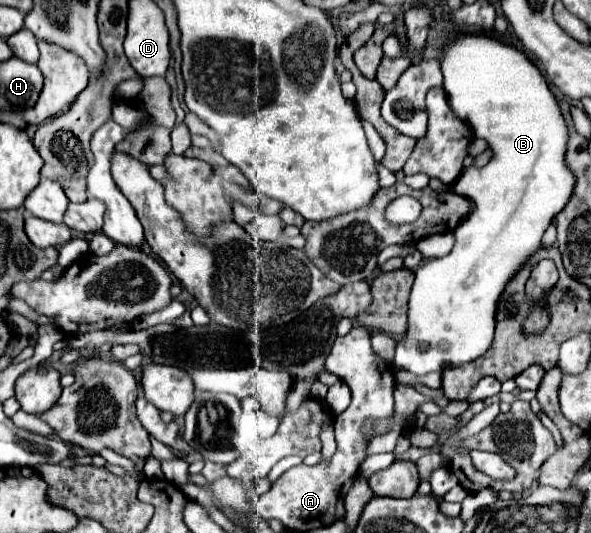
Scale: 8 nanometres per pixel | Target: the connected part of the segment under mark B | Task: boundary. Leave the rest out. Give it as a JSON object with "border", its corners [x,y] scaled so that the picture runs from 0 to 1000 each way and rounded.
{"border":[[[780,66],[773,69],[766,81],[760,81],[746,103],[746,129],[750,129],[750,144],[753,144],[753,159],[750,167],[756,171],[756,182],[760,182],[760,193],[766,201],[766,208],[787,223],[804,257],[817,257],[827,276],[834,280],[834,298],[824,306],[819,313],[807,315],[804,311],[794,311],[783,317],[783,325],[777,328],[777,336],[770,340],[766,347],[766,358],[797,373],[800,377],[800,396],[794,400],[790,411],[783,411],[783,418],[777,418],[777,426],[770,430],[770,463],[760,478],[746,482],[746,486],[723,486],[712,501],[706,501],[702,508],[702,531],[699,531],[699,542],[695,542],[695,557],[692,557],[692,621],[685,625],[685,632],[675,636],[672,644],[672,655],[668,655],[668,670],[665,670],[665,685],[672,696],[695,696],[699,704],[723,704],[729,696],[750,696],[756,685],[760,689],[773,689],[773,685],[787,685],[807,670],[814,670],[831,640],[834,640],[834,617],[838,617],[838,572],[841,572],[841,561],[844,553],[851,550],[854,535],[861,531],[861,523],[868,520],[868,512],[892,490],[892,482],[915,460],[915,445],[926,430],[926,422],[936,415],[936,407],[956,388],[956,381],[963,377],[966,362],[970,362],[970,351],[973,351],[973,332],[970,325],[959,317],[956,302],[953,302],[953,291],[956,291],[956,272],[959,272],[959,235],[953,227],[953,216],[942,201],[942,189],[936,182],[936,174],[929,171],[919,141],[912,137],[912,129],[885,103],[878,99],[875,92],[861,88],[861,84],[851,84],[848,77],[841,73],[831,73],[831,69],[807,69],[807,66]]]}

